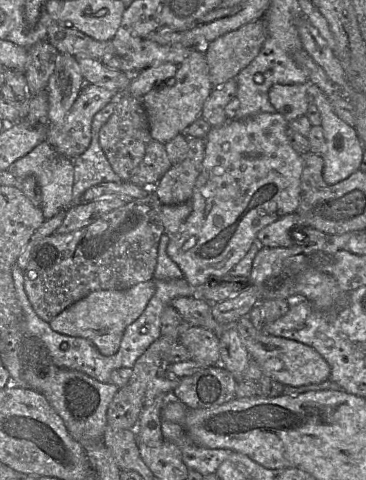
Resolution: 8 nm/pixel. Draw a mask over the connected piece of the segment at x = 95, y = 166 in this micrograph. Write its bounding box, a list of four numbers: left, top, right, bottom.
[72,136,121,205]

